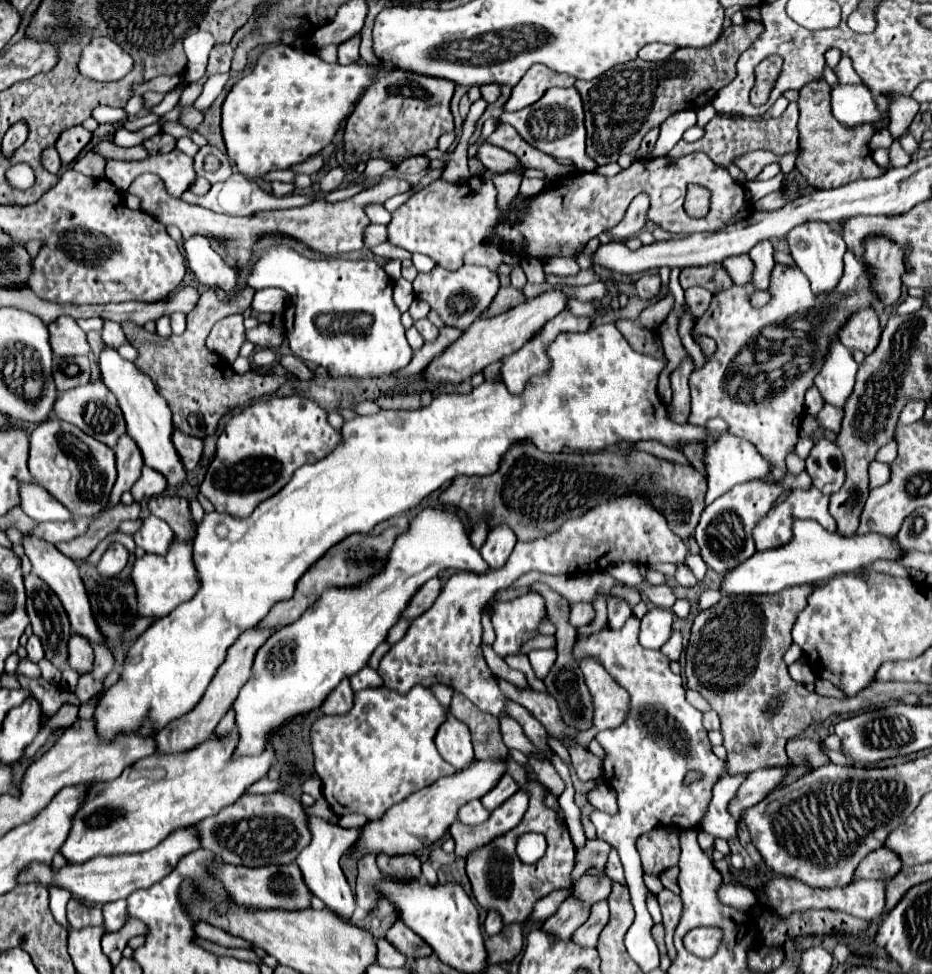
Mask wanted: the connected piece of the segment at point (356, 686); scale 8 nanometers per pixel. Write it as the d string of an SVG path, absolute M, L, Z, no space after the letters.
M368 665L364 669L360 669L352 679L352 689L354 691L362 691L362 689L376 689L376 687L382 687L382 679L378 675L378 671L370 669Z

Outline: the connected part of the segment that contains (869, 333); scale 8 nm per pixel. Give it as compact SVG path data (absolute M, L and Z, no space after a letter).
M874 309L858 311L850 317L850 321L840 331L840 343L844 343L850 351L860 349L864 355L872 353L880 341L882 327Z

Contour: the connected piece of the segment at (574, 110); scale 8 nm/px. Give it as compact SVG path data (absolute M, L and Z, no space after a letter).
M574 87L568 89L548 89L542 99L534 105L528 105L514 113L502 113L500 121L510 123L518 135L532 147L554 159L570 159L580 171L590 171L596 163L586 155L586 129L584 129L584 111L580 95Z

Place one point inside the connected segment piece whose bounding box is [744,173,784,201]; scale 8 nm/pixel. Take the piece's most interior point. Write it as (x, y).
(756, 190)

